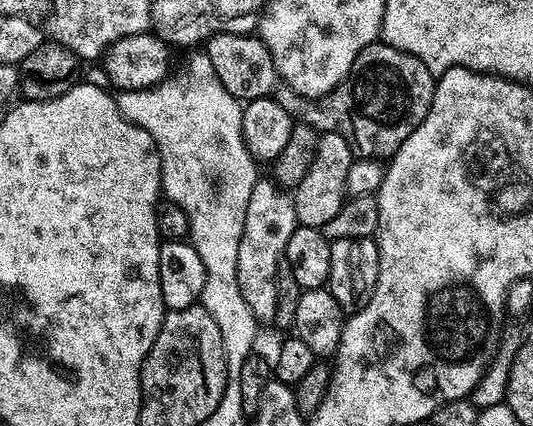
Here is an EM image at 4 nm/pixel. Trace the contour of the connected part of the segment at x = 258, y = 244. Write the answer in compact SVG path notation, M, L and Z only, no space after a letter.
M271 179L257 180L254 191L250 191L246 227L242 227L242 239L238 243L238 287L257 323L275 322L278 311L278 259L284 255L286 243L290 243L290 235L294 235L297 227L292 193L281 189Z

